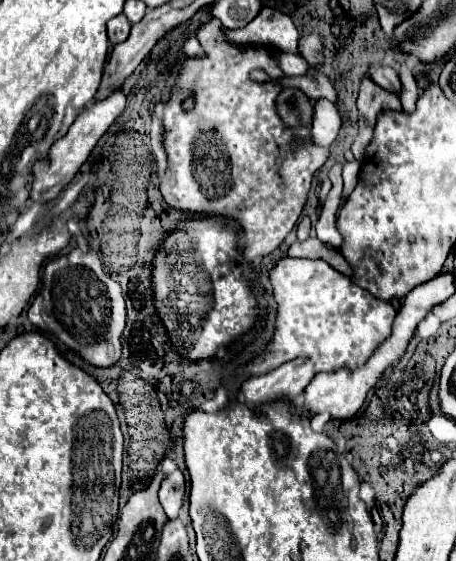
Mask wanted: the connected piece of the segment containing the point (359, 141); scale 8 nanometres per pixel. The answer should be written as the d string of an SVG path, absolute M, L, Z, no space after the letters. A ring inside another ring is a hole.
M369 77L361 79L361 87L357 97L357 109L359 113L358 133L353 141L351 151L355 159L363 161L365 149L371 142L371 135L375 129L375 121L381 109L399 109L399 95L381 89L375 85Z

